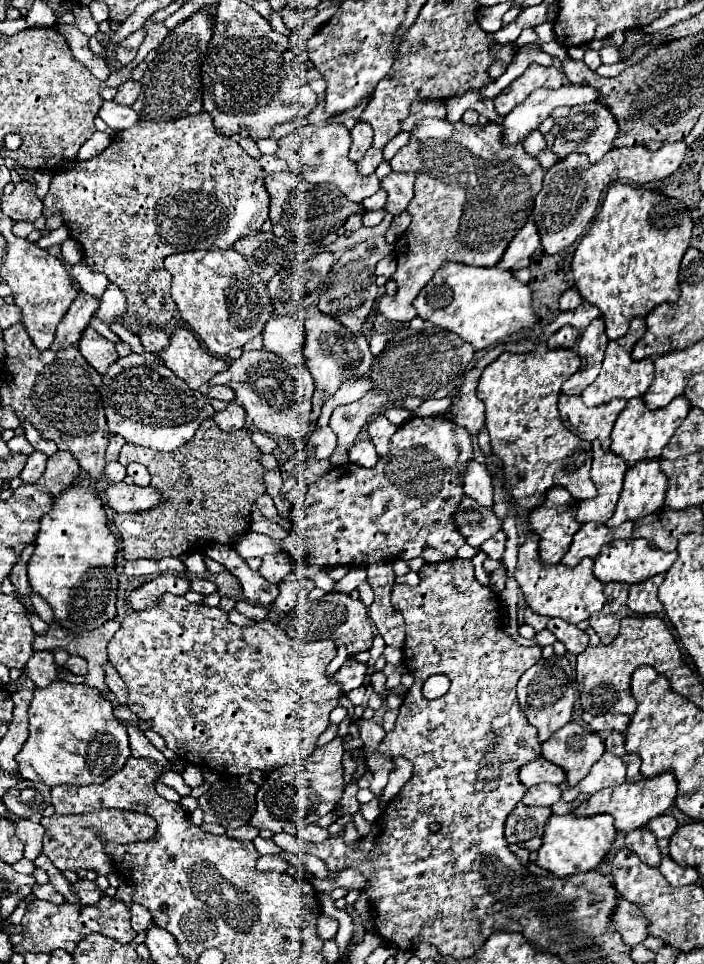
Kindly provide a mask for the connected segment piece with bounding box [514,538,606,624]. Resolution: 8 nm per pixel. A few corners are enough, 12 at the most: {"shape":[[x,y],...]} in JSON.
{"shape":[[538,540],[518,546],[514,578],[534,612],[570,624],[602,610],[592,558],[540,562]]}

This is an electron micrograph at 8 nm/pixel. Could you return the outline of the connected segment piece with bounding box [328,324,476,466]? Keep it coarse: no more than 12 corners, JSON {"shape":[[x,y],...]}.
{"shape":[[402,328],[374,358],[372,390],[332,412],[348,464],[360,430],[390,408],[454,396],[474,358],[456,334]]}

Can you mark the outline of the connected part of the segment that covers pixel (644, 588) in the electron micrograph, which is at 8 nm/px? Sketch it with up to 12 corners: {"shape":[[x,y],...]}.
{"shape":[[664,574],[630,586],[628,608],[636,614],[660,614],[658,586]]}

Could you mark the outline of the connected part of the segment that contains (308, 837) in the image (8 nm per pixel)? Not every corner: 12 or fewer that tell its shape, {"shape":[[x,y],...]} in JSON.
{"shape":[[308,824],[300,830],[300,838],[314,844],[330,836],[326,828]]}

